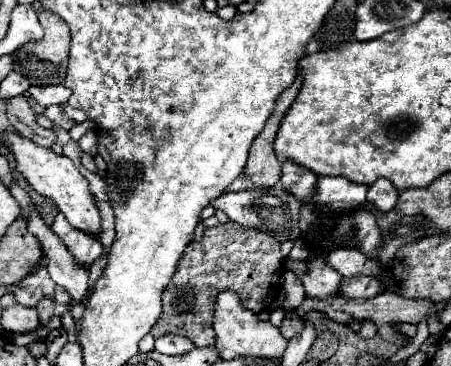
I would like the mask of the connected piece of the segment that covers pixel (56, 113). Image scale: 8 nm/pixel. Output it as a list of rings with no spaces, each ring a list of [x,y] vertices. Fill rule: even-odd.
[[[46,107],[46,113],[44,113],[54,125],[60,125],[60,127],[64,127],[64,129],[70,129],[72,125],[74,125],[74,119],[70,119],[64,111],[62,111],[62,107]]]

